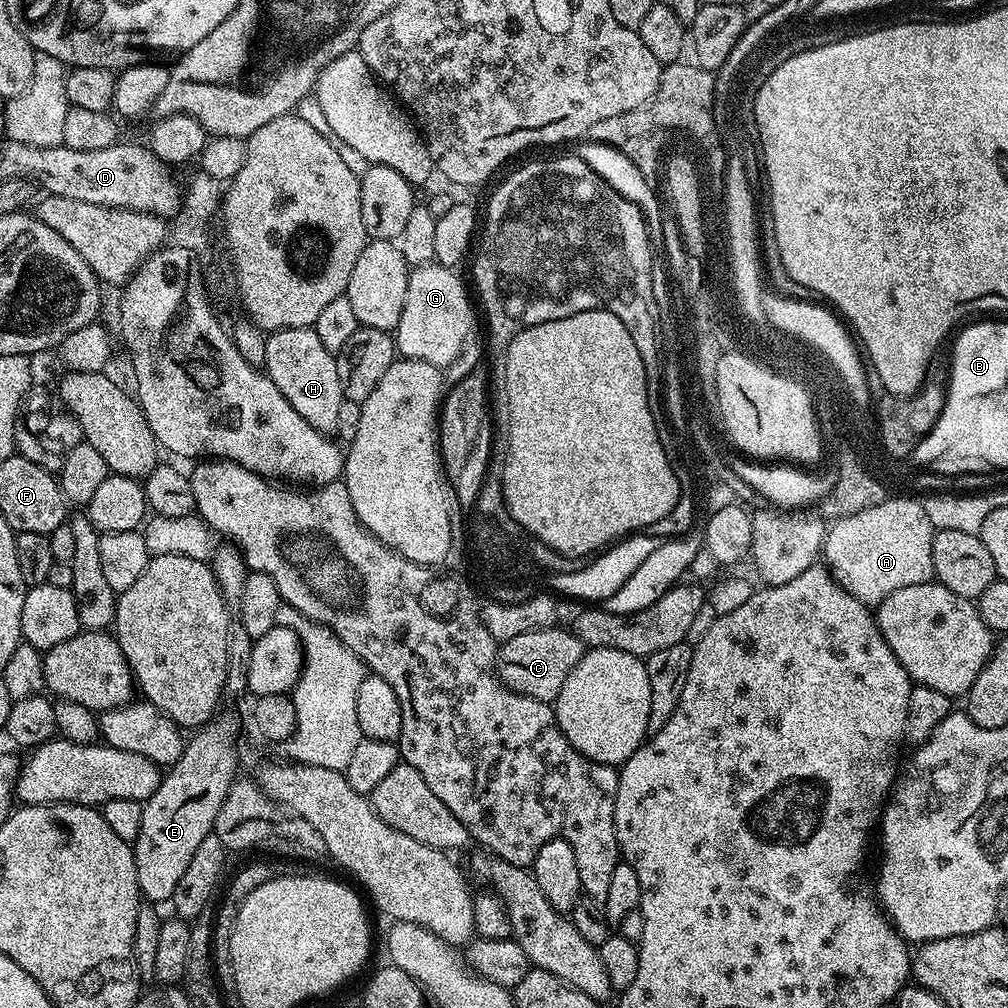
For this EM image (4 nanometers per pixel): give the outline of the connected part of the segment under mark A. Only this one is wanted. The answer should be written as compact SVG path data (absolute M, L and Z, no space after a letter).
M908 494L894 496L878 505L870 506L869 509L864 509L860 513L854 514L852 517L842 517L837 519L835 523L827 529L824 537L824 547L822 549L823 563L827 565L832 575L835 576L836 583L841 584L854 598L858 598L858 602L862 602L869 606L878 606L886 598L890 598L890 594L894 594L894 590L902 590L902 586L918 586L919 584L929 583L929 581L933 579L932 538L934 535L934 529L930 520L926 516L926 510L924 509L923 503L921 503L919 499L916 501L911 500L911 498L913 497Z

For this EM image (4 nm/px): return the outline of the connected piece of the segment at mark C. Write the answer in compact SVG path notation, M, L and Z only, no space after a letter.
M562 627L535 629L499 645L496 675L511 692L540 700L543 704L552 704L558 698L566 678L570 678L570 670L578 666L586 651L575 631L568 629L567 632Z

